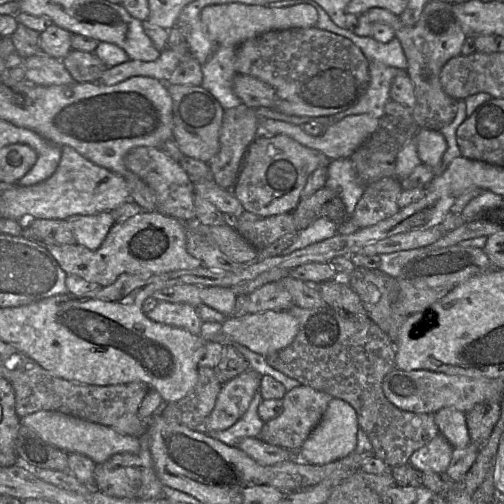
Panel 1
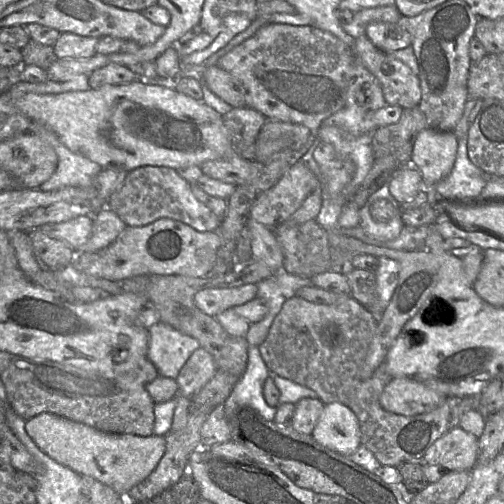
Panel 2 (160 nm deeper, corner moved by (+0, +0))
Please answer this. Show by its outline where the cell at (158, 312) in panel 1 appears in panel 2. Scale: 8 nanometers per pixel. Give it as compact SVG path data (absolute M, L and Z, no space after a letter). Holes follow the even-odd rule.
M159 321L149 329L147 358L161 377L177 379L191 354L200 347L197 339Z

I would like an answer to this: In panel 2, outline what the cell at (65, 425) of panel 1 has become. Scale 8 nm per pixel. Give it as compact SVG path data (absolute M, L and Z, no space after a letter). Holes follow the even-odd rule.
M48 412L40 413L33 418L27 419L25 429L38 447L51 458L82 476L92 477L110 486L124 497L132 487L142 482L153 472L166 449L166 441L163 436L152 434L151 436L143 437L134 434L107 433Z

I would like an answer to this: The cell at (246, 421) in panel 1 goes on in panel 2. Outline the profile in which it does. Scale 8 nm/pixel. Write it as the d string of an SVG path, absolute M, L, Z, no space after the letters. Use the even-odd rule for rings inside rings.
M249 346L246 369L224 403L227 420L237 408L242 406L251 407L268 421L274 420L276 407L269 406L263 396L263 385L269 377L269 371L259 348Z

